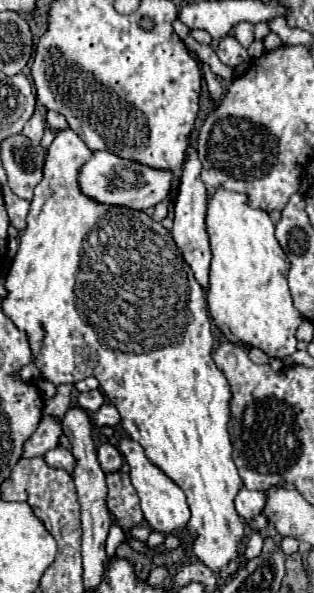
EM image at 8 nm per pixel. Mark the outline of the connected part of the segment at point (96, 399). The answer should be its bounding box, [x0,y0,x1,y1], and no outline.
[76,390,104,412]

